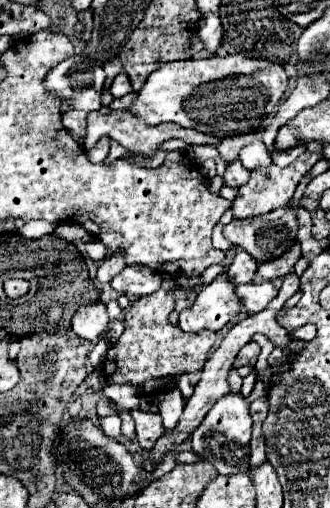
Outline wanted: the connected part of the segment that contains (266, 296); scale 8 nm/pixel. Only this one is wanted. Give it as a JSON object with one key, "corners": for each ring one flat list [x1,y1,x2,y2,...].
{"corners":[[269,280,249,282,249,284,243,284,243,286,237,286,237,296,245,304,249,314,263,310,271,302,271,298,275,298,275,292,277,290]]}

